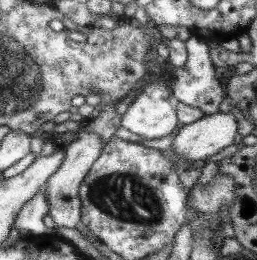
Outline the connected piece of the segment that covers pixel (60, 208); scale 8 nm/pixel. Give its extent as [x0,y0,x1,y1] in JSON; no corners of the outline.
[45,132,105,228]

